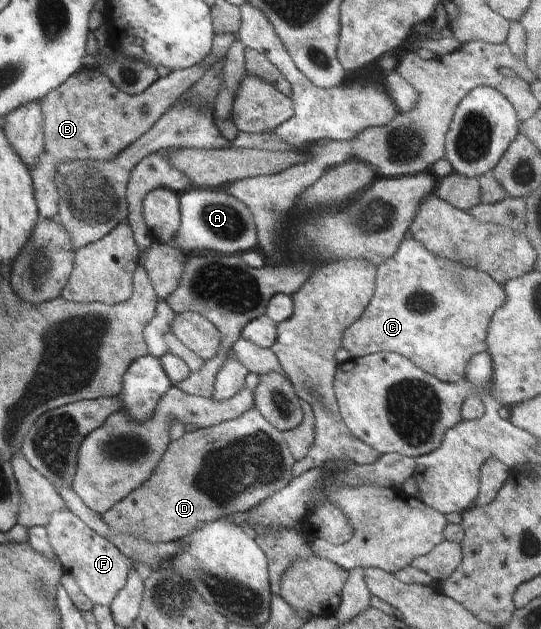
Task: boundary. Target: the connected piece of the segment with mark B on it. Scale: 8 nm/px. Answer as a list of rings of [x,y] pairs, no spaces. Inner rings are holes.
[[[215,34],[211,52],[200,64],[171,71],[136,95],[120,91],[106,74],[98,70],[80,68],[39,101],[44,116],[45,151],[56,161],[56,165],[69,159],[112,159],[140,139],[193,87],[210,66],[218,60],[224,60],[234,39],[237,39],[235,34]]]

